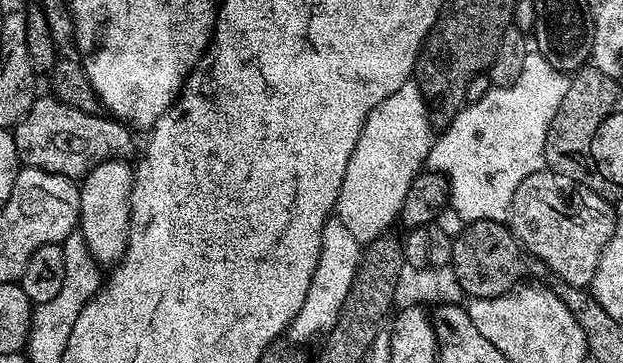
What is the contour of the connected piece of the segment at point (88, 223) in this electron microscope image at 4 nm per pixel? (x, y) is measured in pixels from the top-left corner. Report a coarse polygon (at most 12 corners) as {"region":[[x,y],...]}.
{"region":[[120,160],[82,179],[78,232],[97,264],[128,247],[134,170]]}

